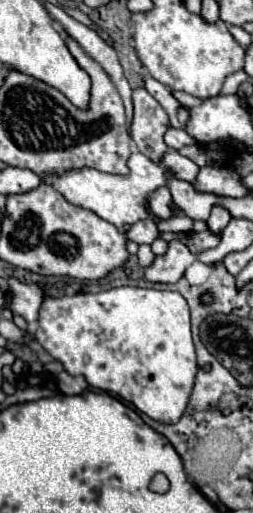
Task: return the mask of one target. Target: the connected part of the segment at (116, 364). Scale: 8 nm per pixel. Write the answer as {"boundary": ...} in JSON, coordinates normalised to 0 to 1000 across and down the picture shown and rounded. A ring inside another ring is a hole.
{"boundary":[[[443,561],[387,573],[269,573],[245,581],[174,581],[142,663],[229,702],[277,733],[332,733],[340,745],[458,776],[530,788],[601,819],[688,827],[735,799],[775,733],[775,690],[751,647],[751,608],[719,573],[609,561]]]}

